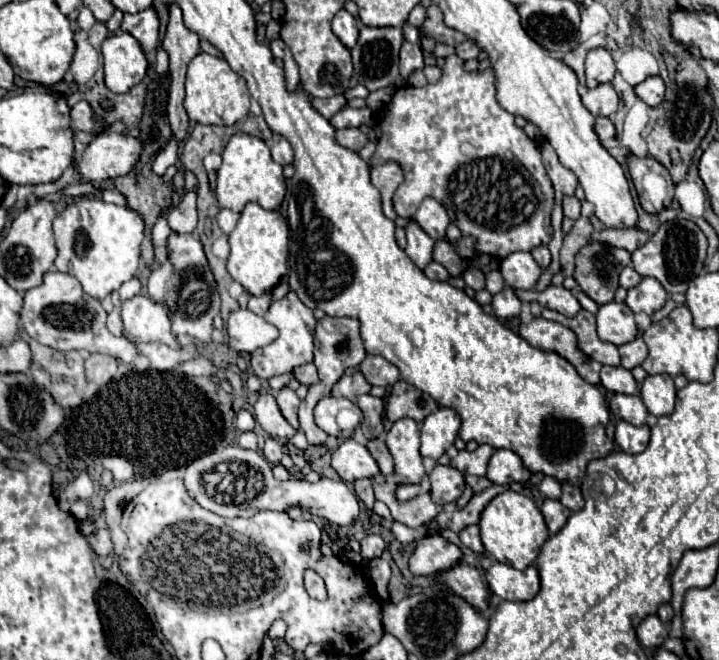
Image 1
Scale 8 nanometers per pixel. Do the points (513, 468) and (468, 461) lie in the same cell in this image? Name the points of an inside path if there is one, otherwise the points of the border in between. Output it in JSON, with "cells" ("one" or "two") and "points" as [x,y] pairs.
{"cells":"two","points":[[486,477],[489,460],[491,459],[491,456],[495,453],[495,449]]}

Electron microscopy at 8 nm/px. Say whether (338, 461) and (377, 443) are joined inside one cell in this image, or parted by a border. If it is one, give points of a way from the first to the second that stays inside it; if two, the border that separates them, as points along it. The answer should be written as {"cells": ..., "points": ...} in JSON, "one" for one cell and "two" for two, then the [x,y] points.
{"cells":"two","points":[[366,446],[375,462],[379,465],[380,476]]}

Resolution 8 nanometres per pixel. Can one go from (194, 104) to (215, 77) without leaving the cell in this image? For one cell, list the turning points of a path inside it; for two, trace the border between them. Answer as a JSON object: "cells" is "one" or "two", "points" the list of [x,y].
{"cells":"one","points":[[206,92]]}

